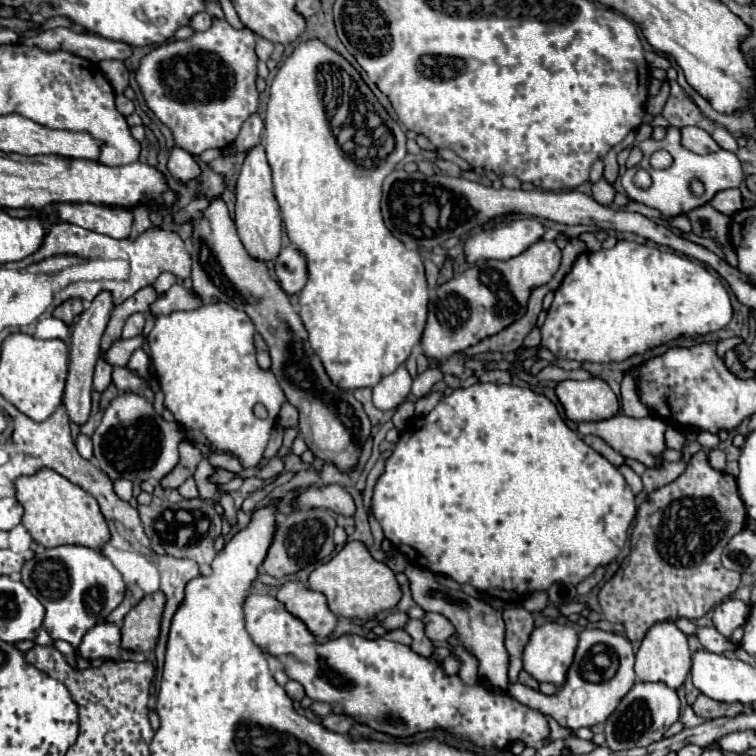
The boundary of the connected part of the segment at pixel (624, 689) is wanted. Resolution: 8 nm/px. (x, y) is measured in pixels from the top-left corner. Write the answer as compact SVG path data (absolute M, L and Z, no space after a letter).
M584 629L580 633L580 643L576 647L574 663L568 669L566 683L562 685L562 689L558 689L556 695L546 697L540 691L532 691L530 687L520 683L508 685L508 693L522 705L548 713L562 727L576 731L580 727L594 727L598 723L604 723L614 713L622 697L630 691L634 681L636 675L632 643L618 633L606 633L602 629Z

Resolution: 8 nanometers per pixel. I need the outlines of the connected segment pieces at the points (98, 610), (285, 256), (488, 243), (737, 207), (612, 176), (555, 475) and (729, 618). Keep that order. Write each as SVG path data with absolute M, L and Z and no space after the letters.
M62 545L54 549L38 549L30 561L22 567L22 583L30 593L44 605L44 629L52 639L68 641L76 651L79 669L87 669L90 662L78 653L78 643L82 635L94 625L102 623L124 599L126 585L120 571L102 553L82 547L82 545Z
M288 245L278 253L278 257L274 259L274 273L278 277L282 291L286 291L288 295L296 295L308 279L306 261L294 245Z
M516 219L470 235L464 243L468 263L480 259L512 259L522 255L526 247L538 243L544 235L544 225L536 219Z
M740 189L720 191L718 195L714 195L714 199L710 201L710 205L712 205L716 211L722 211L722 215L732 217L734 213L742 211L742 195L740 195Z
M612 149L606 157L604 157L604 179L608 183L614 183L618 177L618 163L616 163L616 151Z
M476 383L472 387L454 389L450 395L442 397L440 403L424 417L414 419L404 433L400 433L400 441L396 443L392 455L384 463L384 471L374 485L372 495L372 515L380 523L384 537L412 563L432 573L448 575L456 583L472 585L482 595L502 599L504 603L522 603L524 595L546 591L552 583L564 581L578 585L588 579L600 565L608 565L618 557L626 539L628 527L636 515L634 493L620 475L620 471L602 455L598 455L592 447L588 447L578 433L574 433L564 419L560 417L556 405L544 397L534 393L532 389L522 389L518 385L496 385L496 383Z
M726 599L722 601L720 605L714 607L714 615L712 615L712 621L714 621L714 627L730 637L730 633L736 629L736 627L742 627L748 619L748 613L750 613L750 607L740 601L740 599Z

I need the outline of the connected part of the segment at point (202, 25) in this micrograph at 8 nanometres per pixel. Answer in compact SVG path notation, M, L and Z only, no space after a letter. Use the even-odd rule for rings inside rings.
M198 13L198 15L194 15L192 19L190 19L190 27L194 29L194 31L204 31L204 29L208 29L210 27L210 23L212 23L212 17L208 15L208 13Z

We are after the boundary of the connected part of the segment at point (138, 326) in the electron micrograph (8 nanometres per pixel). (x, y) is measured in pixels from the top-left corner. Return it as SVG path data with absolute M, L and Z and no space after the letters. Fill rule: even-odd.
M134 313L134 315L130 315L128 321L126 321L126 325L124 325L122 339L130 339L130 337L140 335L142 329L144 329L144 319L146 319L144 313Z

